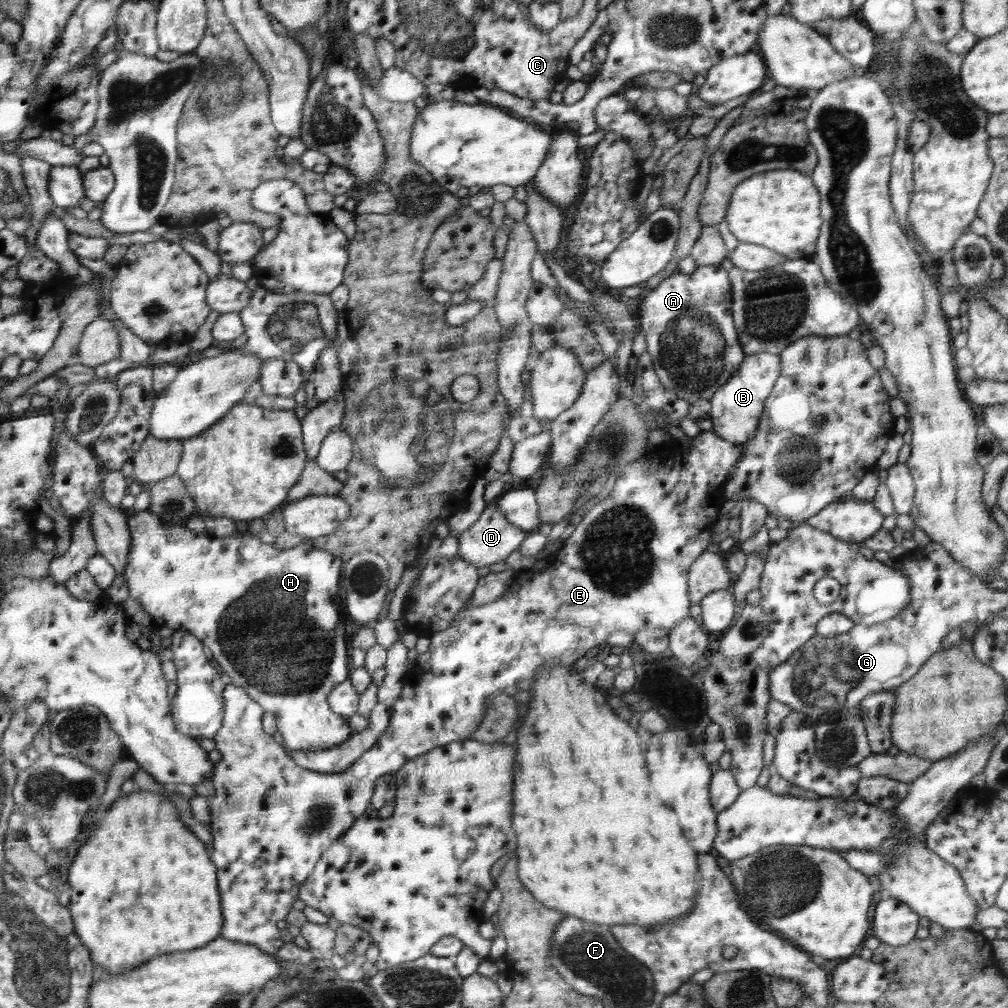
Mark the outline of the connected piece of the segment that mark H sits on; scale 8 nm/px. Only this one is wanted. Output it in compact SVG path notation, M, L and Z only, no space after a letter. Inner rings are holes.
M149 509L129 511L127 512L127 520L131 541L127 565L124 571L124 578L129 588L129 596L132 596L132 598L135 598L140 602L140 606L148 612L158 629L168 627L172 628L174 631L185 630L186 632L193 633L194 636L198 637L198 640L203 640L208 651L210 651L210 654L221 664L222 671L230 676L231 682L240 688L246 689L246 692L249 692L249 695L253 697L255 701L258 701L262 705L262 708L265 708L266 712L272 712L272 714L274 714L278 727L277 736L288 748L291 748L291 750L326 750L327 748L337 747L339 744L345 743L347 741L346 736L348 736L348 738L352 736L352 730L350 730L350 726L348 726L348 722L346 722L347 718L335 713L332 709L332 705L329 703L329 695L332 694L333 688L336 688L340 683L344 683L345 680L349 678L351 672L348 664L348 652L346 652L346 632L344 632L344 630L336 630L336 628L340 628L340 624L336 624L336 620L338 620L338 606L340 606L340 600L338 600L338 580L340 580L340 568L342 568L342 562L340 562L341 558L334 556L333 553L330 553L325 549L316 548L310 540L304 540L302 543L297 544L292 548L288 548L288 550L282 550L274 544L266 544L265 542L262 542L258 536L250 534L249 532L246 532L245 534L240 534L238 532L236 535L222 538L210 534L203 535L202 532L194 532L187 529L185 526L166 525L162 522L161 517L154 515Z

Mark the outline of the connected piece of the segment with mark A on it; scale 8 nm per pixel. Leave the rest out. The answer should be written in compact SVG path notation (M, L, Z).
M721 265L697 267L692 274L677 271L658 286L647 292L641 304L639 332L645 336L647 351L651 356L655 373L664 390L676 394L690 405L709 401L729 378L740 368L744 354L738 340L731 313L731 284L727 271Z

